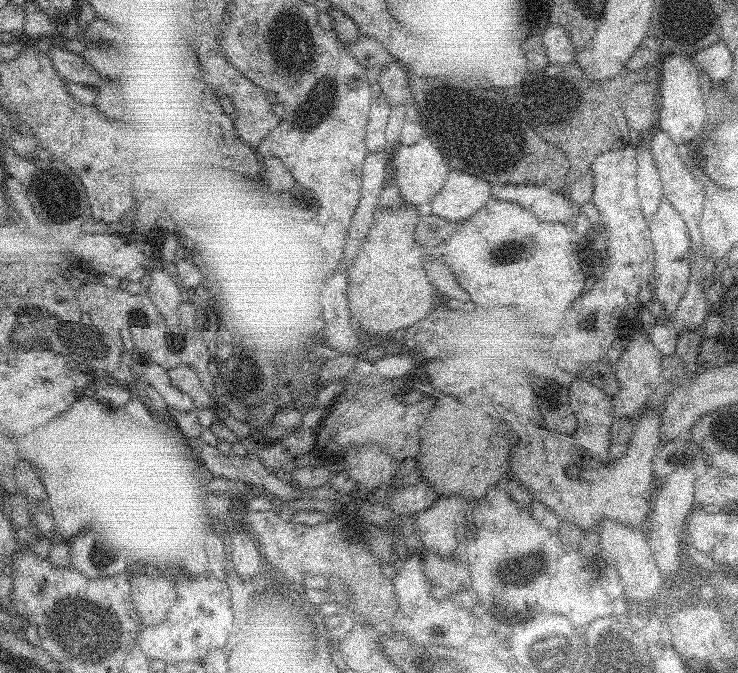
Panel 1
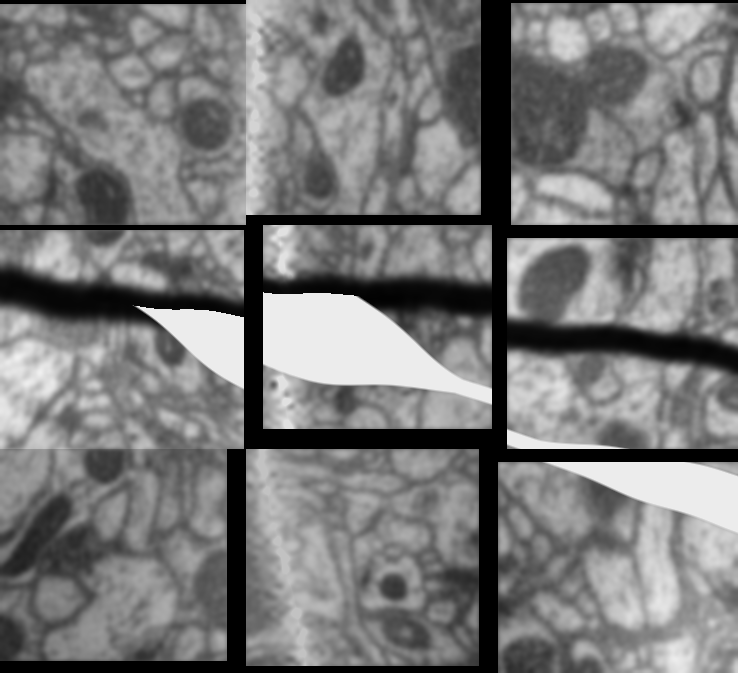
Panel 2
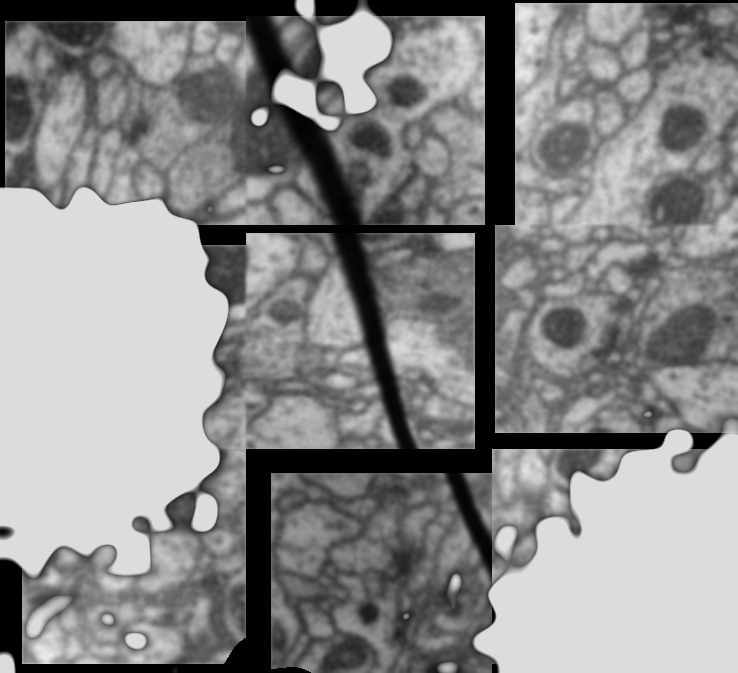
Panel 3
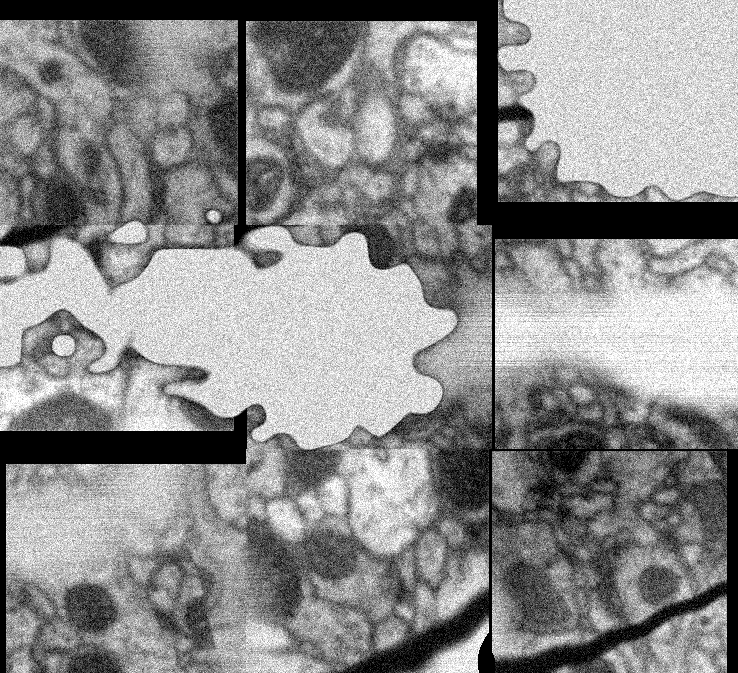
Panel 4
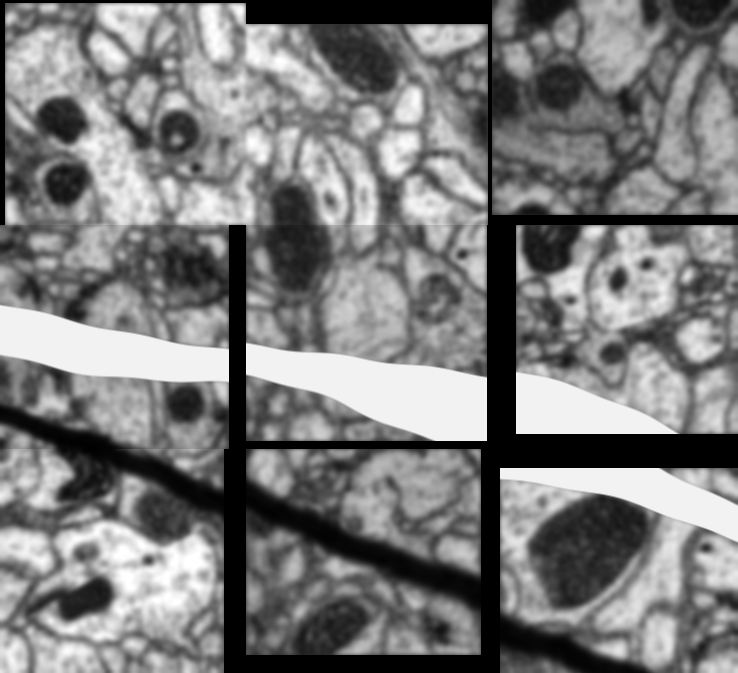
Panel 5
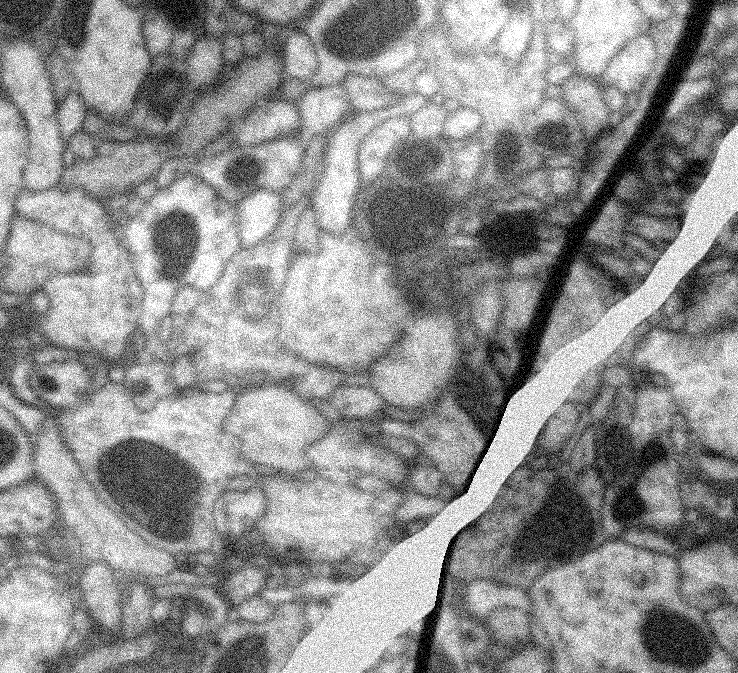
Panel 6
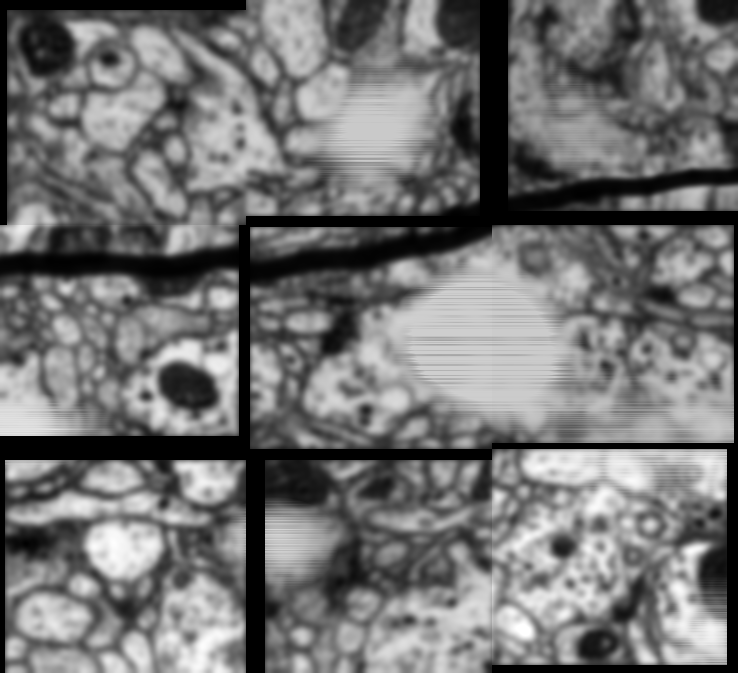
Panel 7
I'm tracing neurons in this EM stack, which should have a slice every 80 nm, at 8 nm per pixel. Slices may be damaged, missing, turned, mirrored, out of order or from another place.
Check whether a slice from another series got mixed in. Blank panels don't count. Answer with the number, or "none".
7

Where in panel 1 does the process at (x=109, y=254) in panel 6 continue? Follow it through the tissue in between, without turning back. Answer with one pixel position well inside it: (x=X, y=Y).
(x=613, y=308)

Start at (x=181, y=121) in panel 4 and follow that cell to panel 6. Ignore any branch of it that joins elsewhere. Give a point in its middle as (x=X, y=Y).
(x=299, y=63)

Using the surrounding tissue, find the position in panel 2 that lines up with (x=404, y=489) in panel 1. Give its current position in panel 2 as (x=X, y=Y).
(x=374, y=478)

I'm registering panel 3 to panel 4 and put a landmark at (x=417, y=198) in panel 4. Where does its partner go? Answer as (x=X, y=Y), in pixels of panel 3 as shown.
(x=68, y=641)

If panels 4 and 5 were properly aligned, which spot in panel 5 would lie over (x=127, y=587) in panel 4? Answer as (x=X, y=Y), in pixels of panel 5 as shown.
(x=99, y=99)

